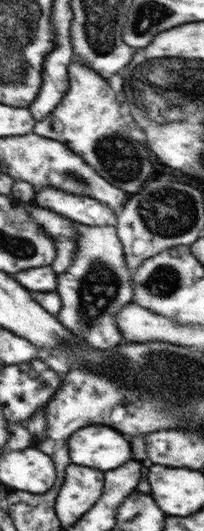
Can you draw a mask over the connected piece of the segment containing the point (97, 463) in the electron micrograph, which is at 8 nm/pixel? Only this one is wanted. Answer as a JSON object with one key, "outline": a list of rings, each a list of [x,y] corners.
{"outline":[[[89,425],[78,429],[67,443],[71,463],[101,472],[117,469],[131,459],[129,443],[112,427]]]}

